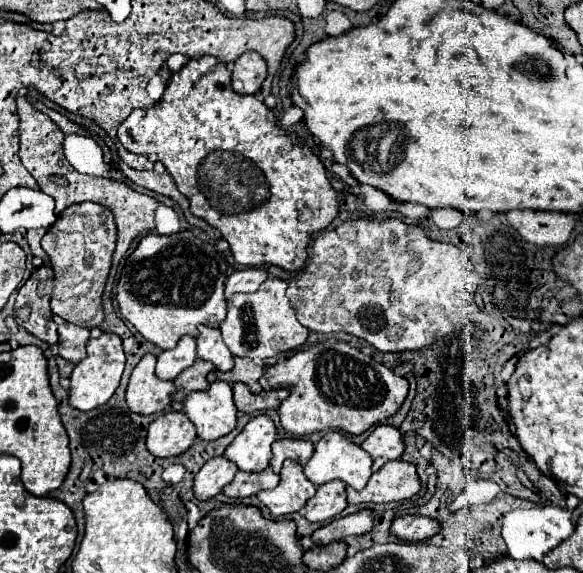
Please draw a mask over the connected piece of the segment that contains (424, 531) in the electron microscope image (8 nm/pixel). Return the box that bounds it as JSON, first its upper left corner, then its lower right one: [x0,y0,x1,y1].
[390,516,440,542]

